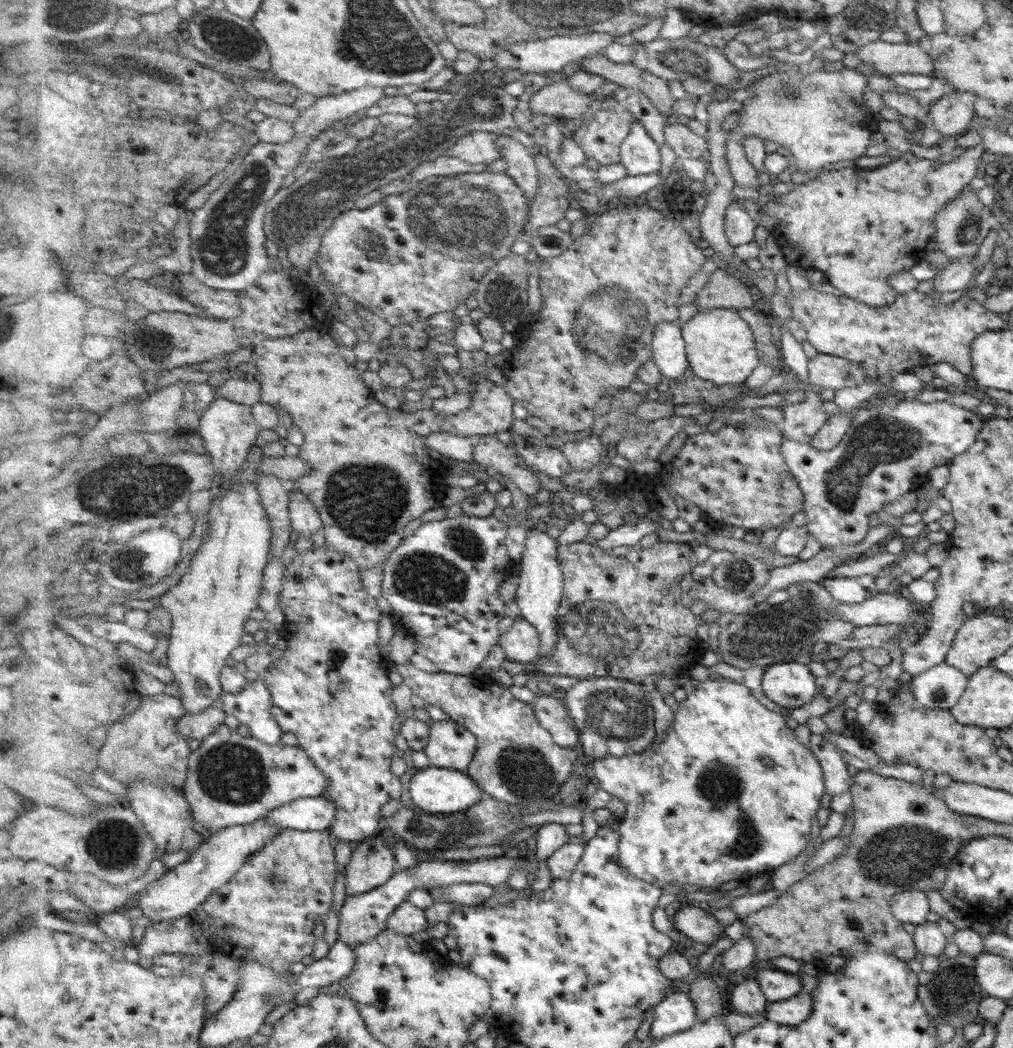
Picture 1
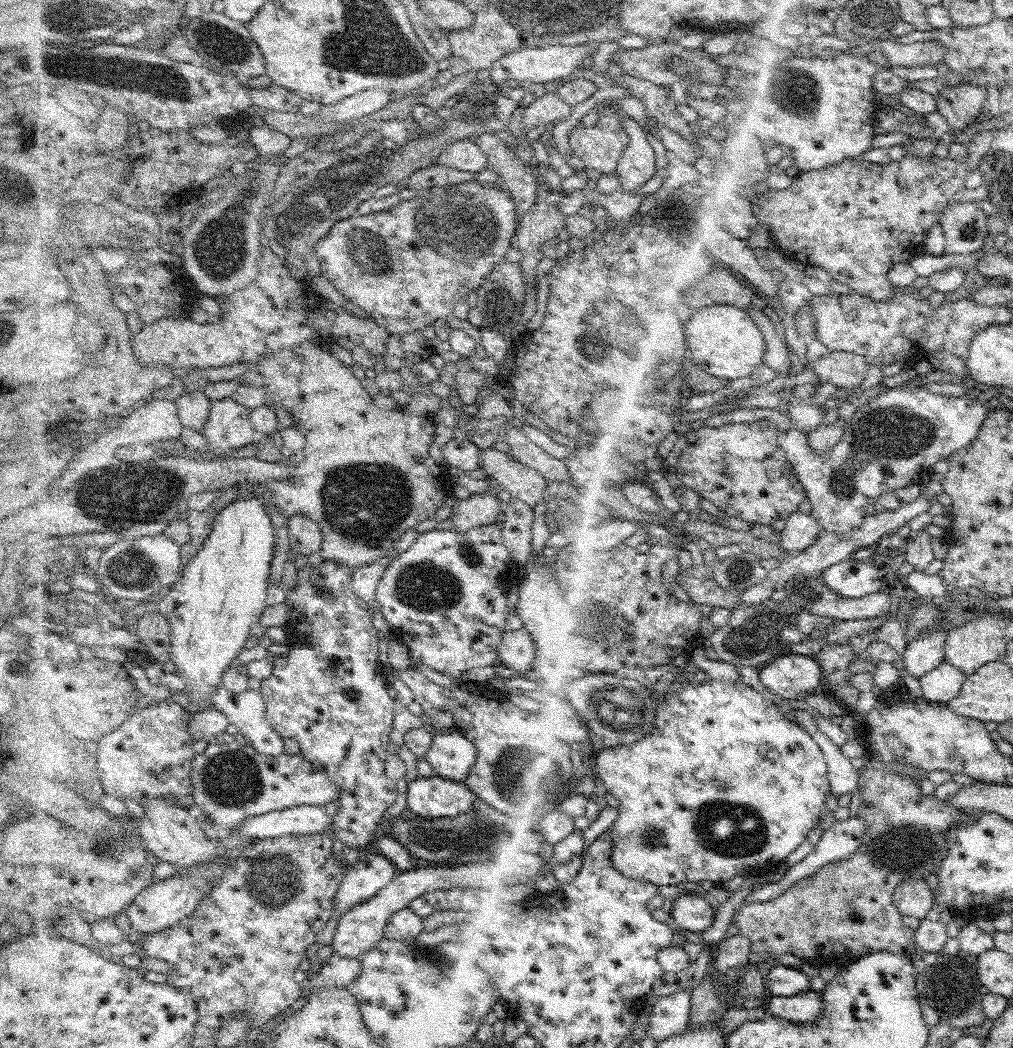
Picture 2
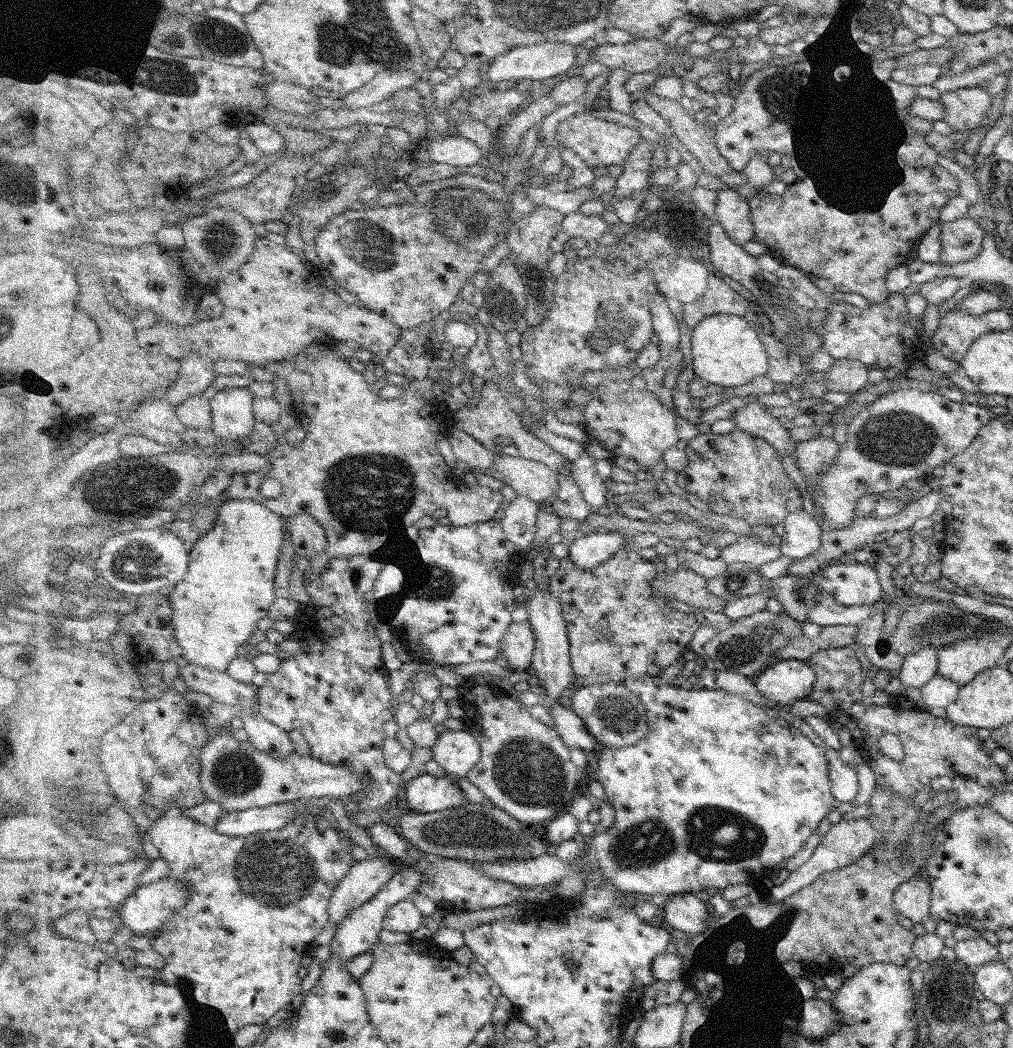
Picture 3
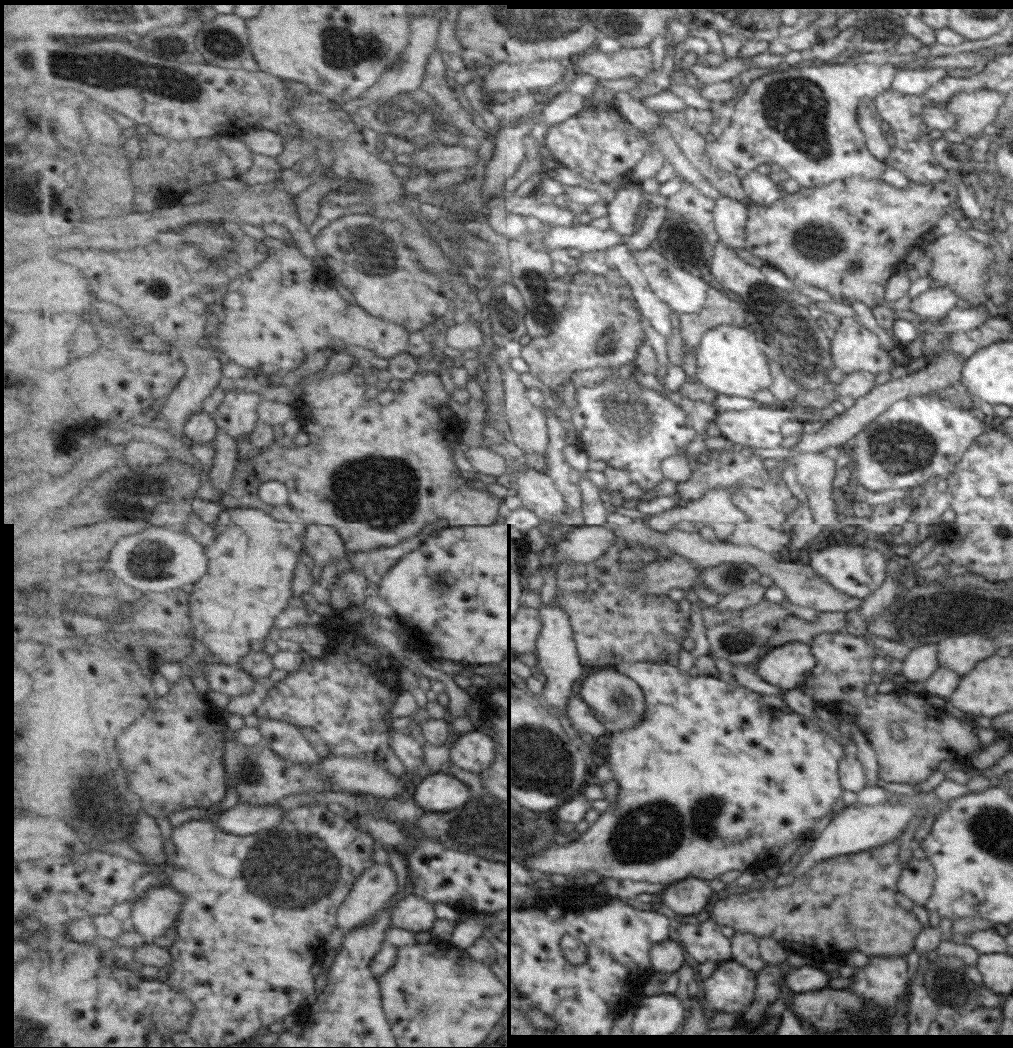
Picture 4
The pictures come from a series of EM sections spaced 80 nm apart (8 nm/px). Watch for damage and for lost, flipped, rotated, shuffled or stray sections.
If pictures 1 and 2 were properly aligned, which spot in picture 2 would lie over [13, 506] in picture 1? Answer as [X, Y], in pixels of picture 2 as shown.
[11, 512]

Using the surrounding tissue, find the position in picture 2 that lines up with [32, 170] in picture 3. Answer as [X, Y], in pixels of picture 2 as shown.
[30, 176]

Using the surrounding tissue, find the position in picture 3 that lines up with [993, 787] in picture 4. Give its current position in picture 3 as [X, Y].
[989, 800]

